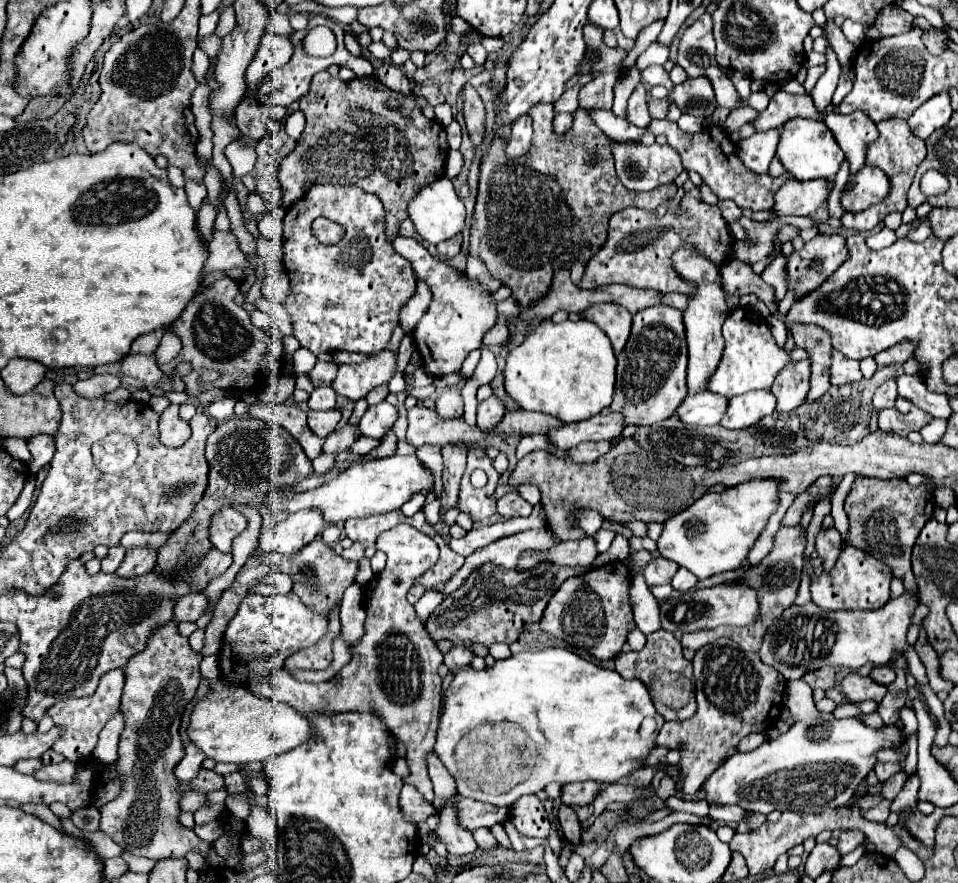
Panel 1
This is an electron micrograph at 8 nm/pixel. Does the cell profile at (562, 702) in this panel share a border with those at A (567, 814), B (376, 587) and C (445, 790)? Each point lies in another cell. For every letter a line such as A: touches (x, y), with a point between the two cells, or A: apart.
A: apart
B: touches (438, 721)
C: touches (446, 770)

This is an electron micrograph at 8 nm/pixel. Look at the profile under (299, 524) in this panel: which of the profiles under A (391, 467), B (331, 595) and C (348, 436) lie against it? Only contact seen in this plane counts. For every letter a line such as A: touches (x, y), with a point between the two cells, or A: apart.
A: touches (308, 509)
B: touches (299, 550)
C: apart

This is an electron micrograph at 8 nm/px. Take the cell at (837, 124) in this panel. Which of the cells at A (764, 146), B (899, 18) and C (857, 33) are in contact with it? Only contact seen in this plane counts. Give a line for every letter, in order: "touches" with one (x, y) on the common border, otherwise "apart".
A: apart
B: apart
C: apart

